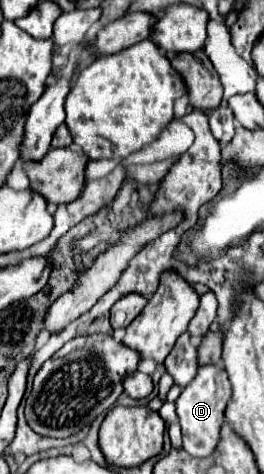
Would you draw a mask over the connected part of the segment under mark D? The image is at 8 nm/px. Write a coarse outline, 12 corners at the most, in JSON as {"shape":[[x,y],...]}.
{"shape":[[202,365],[176,399],[182,447],[208,457],[220,439],[230,381]]}

